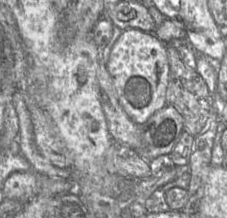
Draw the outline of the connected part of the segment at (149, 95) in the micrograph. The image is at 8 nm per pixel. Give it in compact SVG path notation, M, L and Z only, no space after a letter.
M126 29L112 46L106 68L112 78L118 101L129 118L144 124L154 113L166 105L169 80L167 45L153 33L139 29Z

